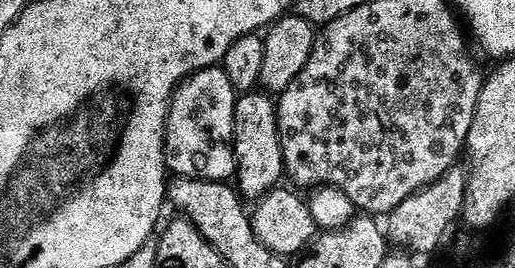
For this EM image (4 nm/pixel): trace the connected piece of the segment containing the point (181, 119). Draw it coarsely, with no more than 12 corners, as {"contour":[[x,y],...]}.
{"contour":[[222,67],[180,85],[167,167],[188,180],[236,175],[237,93]]}

